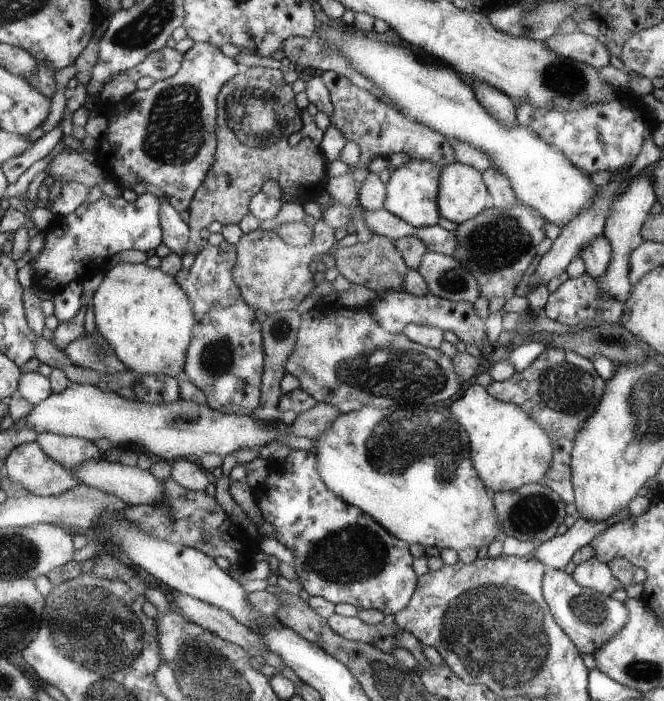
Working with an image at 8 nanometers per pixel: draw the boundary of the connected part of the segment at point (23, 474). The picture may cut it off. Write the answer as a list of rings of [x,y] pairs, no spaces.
[[[36,441],[16,447],[1,465],[4,475],[21,484],[32,495],[53,497],[80,483],[63,464],[48,456]]]

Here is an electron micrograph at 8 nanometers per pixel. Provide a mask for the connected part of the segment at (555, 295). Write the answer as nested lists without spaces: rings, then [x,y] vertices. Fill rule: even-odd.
[[[584,274],[578,278],[569,278],[562,283],[555,292],[549,293],[548,300],[543,308],[543,315],[574,326],[585,320],[603,320],[606,323],[617,324],[625,311],[624,305],[614,299],[608,299],[597,287],[597,281],[594,277]]]

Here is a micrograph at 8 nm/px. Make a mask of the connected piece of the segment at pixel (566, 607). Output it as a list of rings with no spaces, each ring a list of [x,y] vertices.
[[[546,570],[543,588],[544,597],[552,609],[553,616],[583,656],[594,656],[629,622],[631,613],[629,604],[624,604],[611,595],[606,596],[594,589],[579,585],[574,577],[564,570]]]

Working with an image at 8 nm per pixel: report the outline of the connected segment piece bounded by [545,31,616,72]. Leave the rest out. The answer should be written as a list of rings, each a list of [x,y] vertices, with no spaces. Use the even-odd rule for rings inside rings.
[[[582,31],[562,35],[553,34],[545,43],[566,58],[597,68],[602,72],[608,64],[616,62],[605,44]]]

